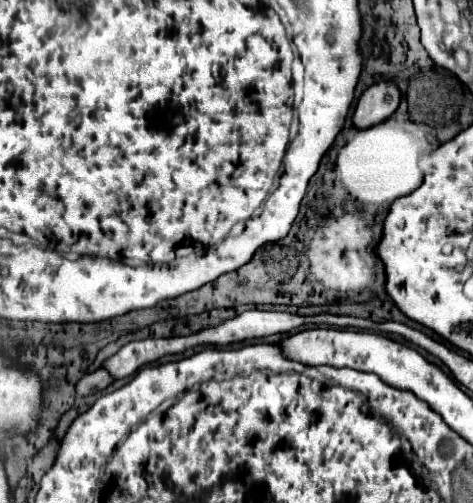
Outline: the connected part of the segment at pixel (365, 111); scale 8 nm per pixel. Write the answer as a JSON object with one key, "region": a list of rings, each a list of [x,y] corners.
{"region":[[[378,82],[370,86],[358,100],[354,110],[354,126],[368,128],[390,118],[400,104],[400,90],[394,82]]]}

